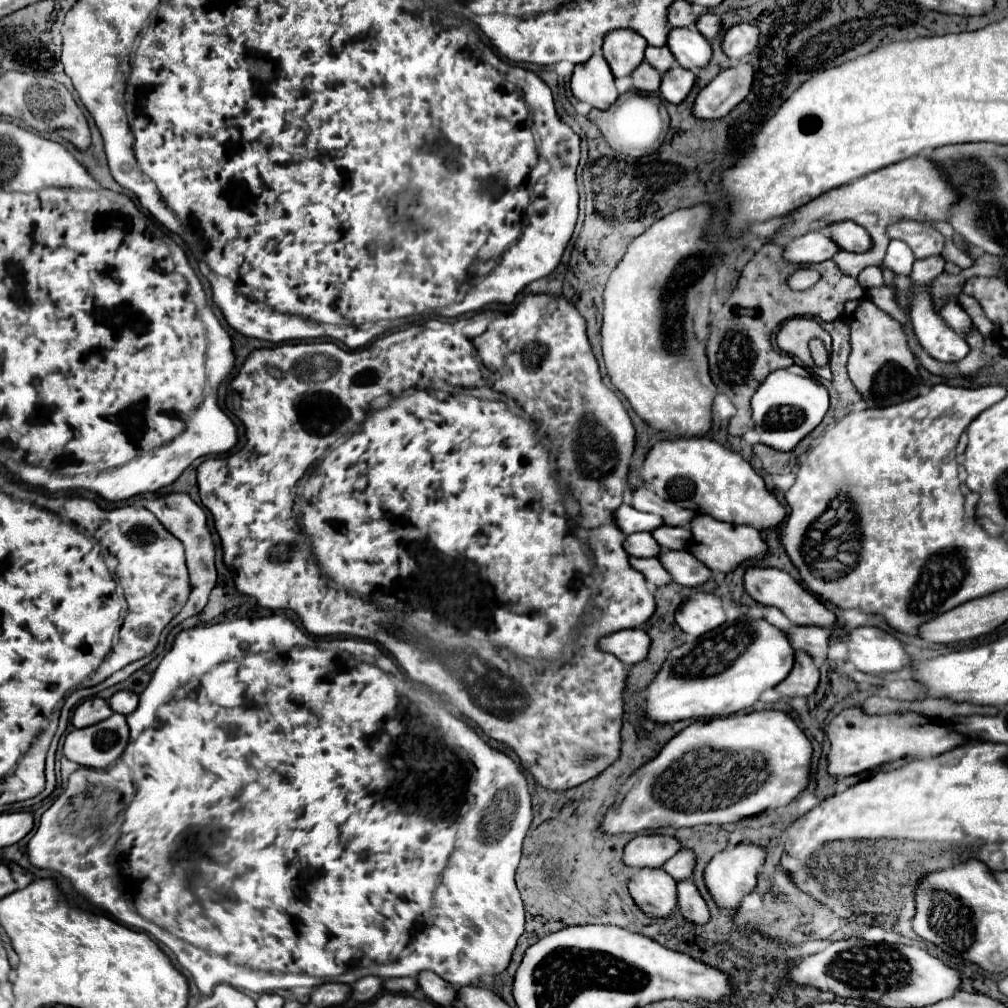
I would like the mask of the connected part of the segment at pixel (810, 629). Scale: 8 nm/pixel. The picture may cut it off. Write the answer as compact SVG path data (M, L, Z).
M799 626L791 628L789 640L795 650L809 654L815 660L825 660L829 652L829 642L831 642L831 632L827 628L819 626Z

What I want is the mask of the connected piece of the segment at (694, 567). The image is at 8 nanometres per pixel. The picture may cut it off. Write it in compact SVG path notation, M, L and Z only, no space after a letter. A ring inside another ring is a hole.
M663 548L659 560L665 566L665 570L673 576L673 580L677 584L681 584L681 586L697 588L697 586L701 586L701 584L705 584L705 582L709 582L713 578L713 572L709 568L705 568L705 564L701 564L687 550L671 552L671 550Z

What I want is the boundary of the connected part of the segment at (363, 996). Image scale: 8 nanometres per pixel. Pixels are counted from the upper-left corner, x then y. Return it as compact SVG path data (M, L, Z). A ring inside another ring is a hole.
M365 976L365 978L355 982L351 998L357 1000L357 1002L369 1002L369 1000L373 1000L377 994L381 994L385 990L383 982L385 980L379 978L379 976Z

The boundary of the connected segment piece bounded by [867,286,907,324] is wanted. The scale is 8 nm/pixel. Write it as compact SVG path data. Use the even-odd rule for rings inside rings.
M889 286L871 288L867 294L869 294L869 298L871 298L881 310L885 310L887 314L891 314L891 316L893 316L895 320L899 320L901 324L905 324L907 316L905 316L905 312L899 308L899 304L897 304L897 300L895 300L895 294L893 294L893 290L891 290Z

